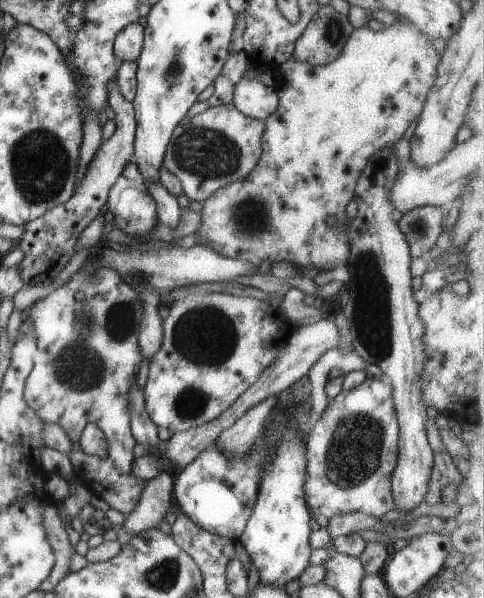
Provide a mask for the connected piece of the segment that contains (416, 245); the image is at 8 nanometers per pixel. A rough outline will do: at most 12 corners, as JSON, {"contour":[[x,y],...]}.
{"contour":[[420,206],[397,221],[411,258],[429,257],[448,206]]}

